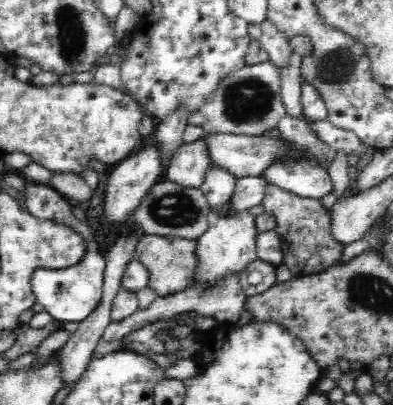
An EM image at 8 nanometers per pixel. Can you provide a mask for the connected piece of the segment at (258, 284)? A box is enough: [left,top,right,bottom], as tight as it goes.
[239,258,277,296]

